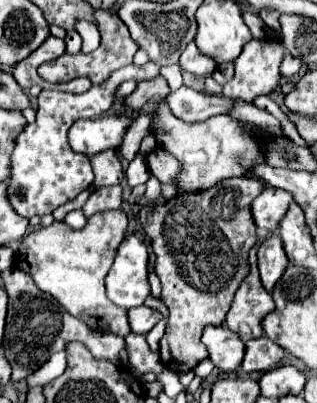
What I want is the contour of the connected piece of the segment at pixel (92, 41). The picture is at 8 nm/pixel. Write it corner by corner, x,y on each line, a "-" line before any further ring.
76,21
76,31
82,37
82,51
90,53
100,45
100,33
90,21

